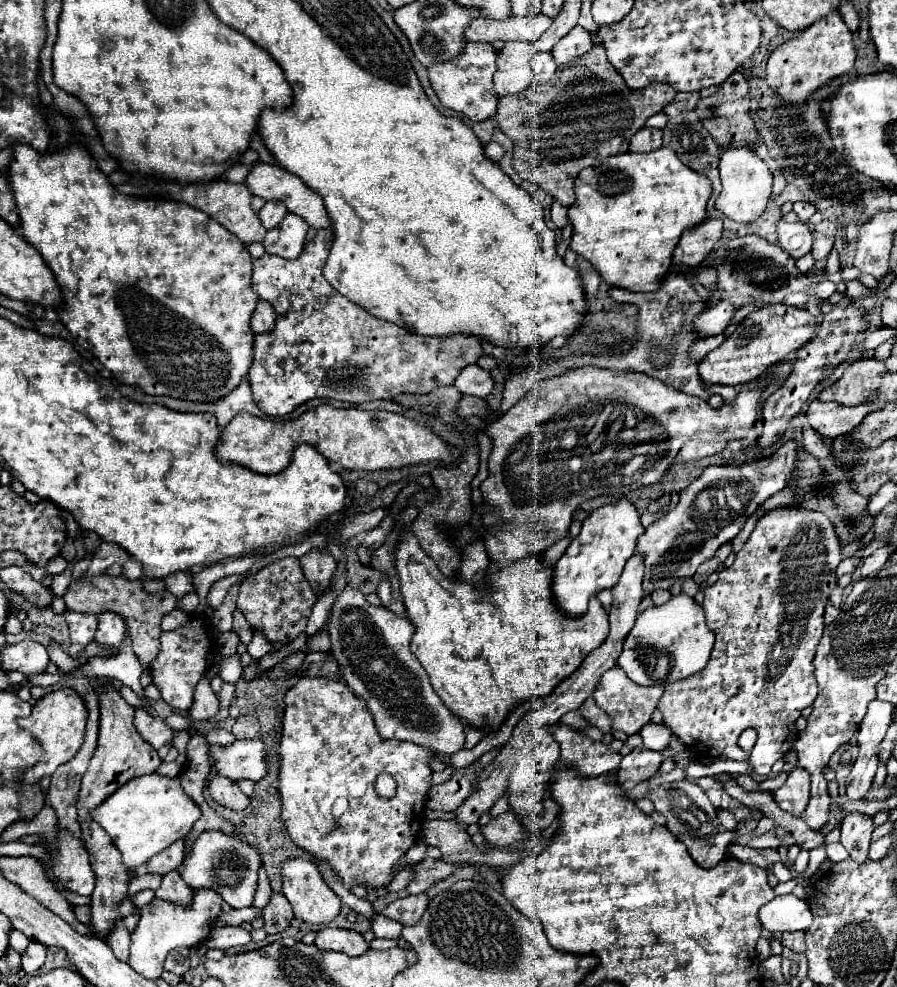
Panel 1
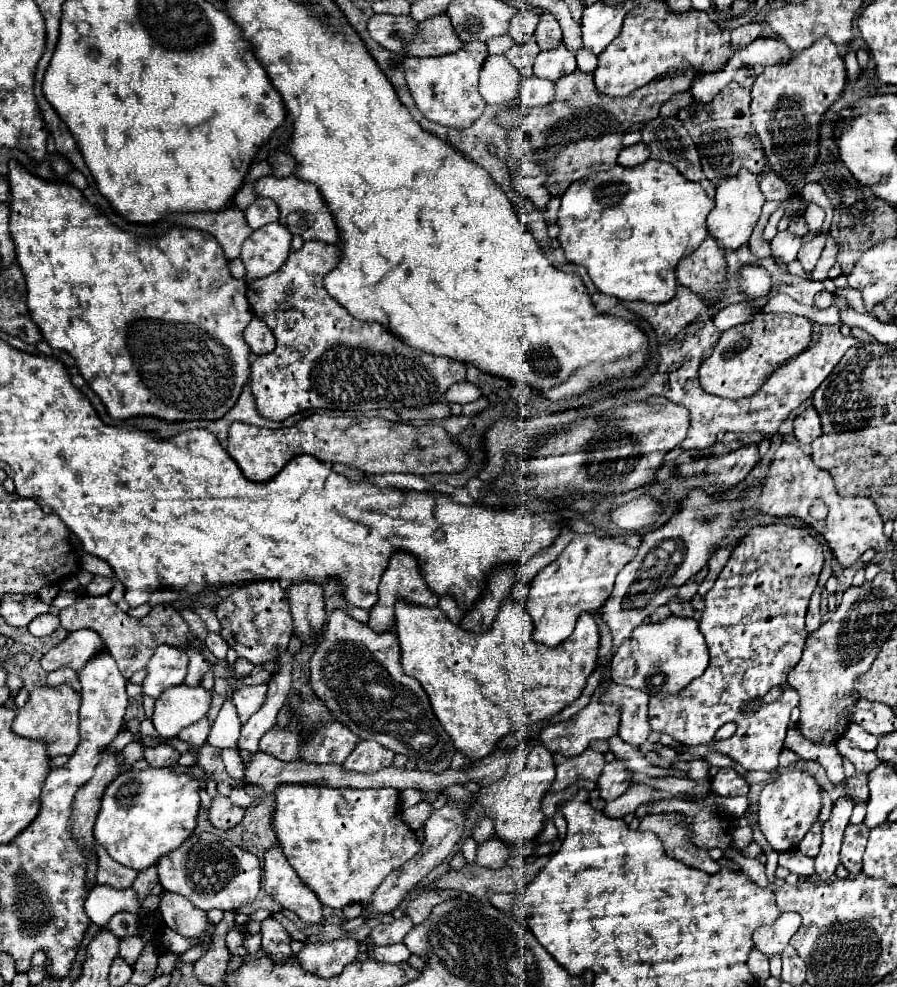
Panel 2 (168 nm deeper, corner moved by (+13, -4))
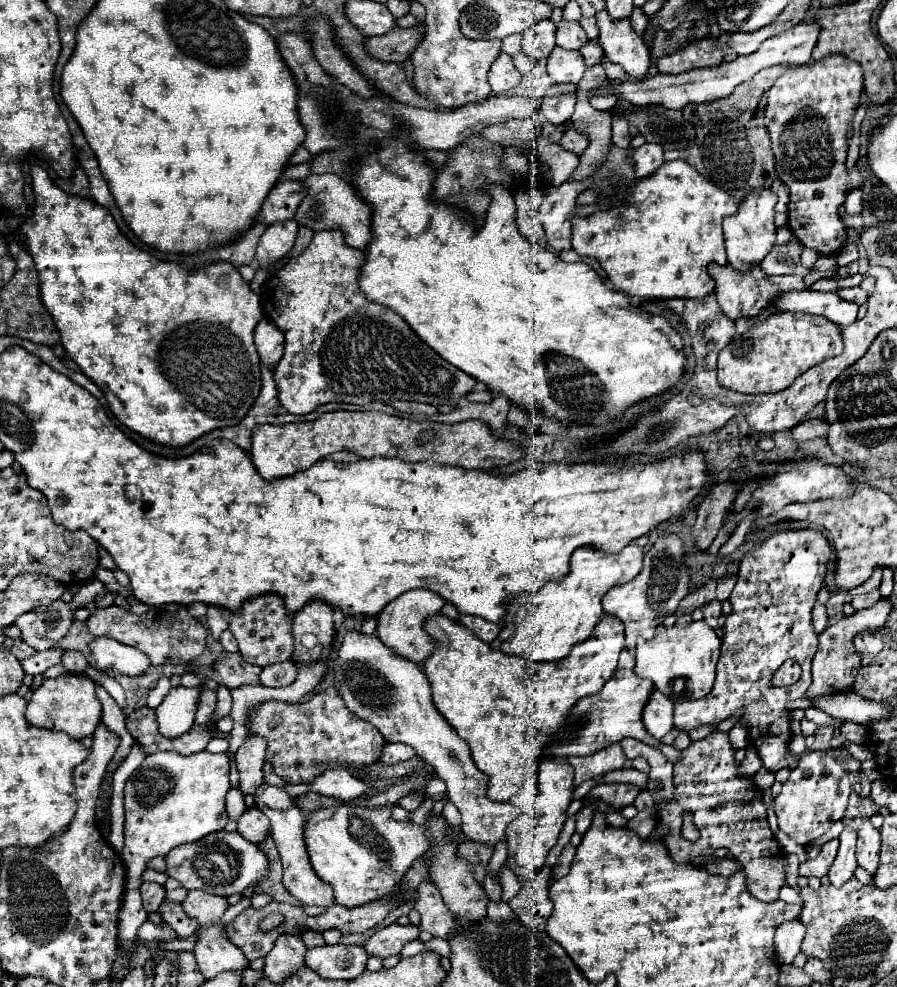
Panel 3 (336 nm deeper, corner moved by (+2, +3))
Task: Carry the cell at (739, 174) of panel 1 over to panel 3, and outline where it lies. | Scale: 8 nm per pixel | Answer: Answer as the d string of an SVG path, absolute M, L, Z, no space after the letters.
M760 188L758 192L752 190L738 206L738 212L724 218L724 236L726 236L726 252L728 262L744 270L750 264L760 264L762 258L770 252L770 248L776 244L776 226L774 226L774 204L776 204L776 192L772 188Z

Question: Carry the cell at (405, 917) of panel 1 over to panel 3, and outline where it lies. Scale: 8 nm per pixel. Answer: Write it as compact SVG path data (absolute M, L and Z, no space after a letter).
M390 924L386 928L376 930L376 934L366 940L364 948L366 948L368 954L386 958L386 956L392 956L392 954L400 954L402 946L410 940L416 940L418 934L420 934L420 928L414 926L414 924L406 924L406 926Z

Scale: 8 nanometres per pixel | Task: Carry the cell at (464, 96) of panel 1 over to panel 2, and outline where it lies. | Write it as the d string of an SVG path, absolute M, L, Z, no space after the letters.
M473 41L455 53L443 57L423 57L417 61L405 61L405 83L417 109L431 121L447 127L469 127L485 109L485 101L477 91L479 71L487 59L487 45Z

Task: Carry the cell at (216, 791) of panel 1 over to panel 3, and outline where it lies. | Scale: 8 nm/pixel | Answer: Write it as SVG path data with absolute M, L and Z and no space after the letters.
M246 806L246 810L236 820L236 824L238 824L238 832L254 844L264 840L264 836L270 832L268 818L256 806Z

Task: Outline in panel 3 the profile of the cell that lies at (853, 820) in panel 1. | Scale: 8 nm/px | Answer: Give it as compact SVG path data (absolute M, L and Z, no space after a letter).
M864 820L862 828L858 830L858 844L856 844L858 866L874 874L878 868L878 852L880 852L880 832L868 820Z

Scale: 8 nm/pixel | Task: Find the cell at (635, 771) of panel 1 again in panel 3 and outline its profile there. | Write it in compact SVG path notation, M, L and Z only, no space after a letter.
M606 784L606 786L592 788L586 798L600 798L606 804L614 806L616 810L622 810L624 806L634 802L638 792L640 792L640 788L632 786L632 784Z

